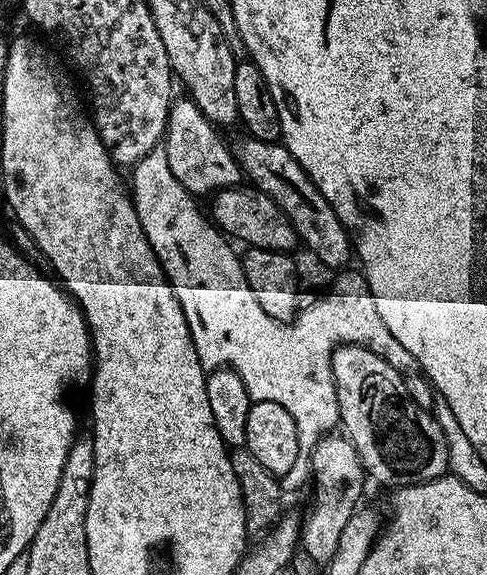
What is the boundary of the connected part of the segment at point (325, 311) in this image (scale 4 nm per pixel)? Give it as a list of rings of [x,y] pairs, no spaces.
[[[160,145],[154,147],[149,153],[145,153],[145,157],[141,157],[141,161],[135,164],[133,170],[130,172],[131,183],[129,179],[129,194],[135,205],[135,212],[141,221],[141,229],[145,233],[145,237],[149,241],[149,245],[153,249],[153,253],[159,258],[160,263],[163,264],[163,274],[166,275],[168,283],[175,290],[177,301],[181,305],[181,309],[185,313],[185,321],[189,325],[189,333],[193,345],[197,349],[197,357],[201,361],[204,369],[214,369],[217,367],[229,367],[232,371],[236,371],[241,377],[241,381],[245,381],[245,389],[249,393],[249,397],[256,403],[261,401],[273,401],[277,405],[281,405],[281,409],[287,410],[289,417],[293,417],[293,425],[297,425],[297,445],[299,452],[297,453],[297,461],[293,461],[293,465],[289,469],[289,473],[278,476],[279,488],[283,490],[284,496],[291,497],[295,495],[303,486],[308,486],[309,480],[312,478],[311,473],[311,454],[313,449],[317,447],[320,440],[327,434],[334,432],[340,426],[339,421],[339,406],[337,405],[337,389],[333,385],[333,369],[331,368],[331,358],[338,347],[344,346],[348,343],[369,349],[373,353],[380,355],[386,363],[393,365],[393,369],[397,369],[400,375],[407,377],[416,370],[417,364],[413,353],[409,353],[405,349],[405,345],[401,345],[401,341],[397,341],[397,337],[393,337],[393,333],[389,333],[389,325],[385,325],[385,321],[381,321],[381,313],[377,313],[377,305],[375,299],[371,296],[371,290],[367,284],[367,278],[363,276],[362,270],[343,269],[338,272],[339,275],[335,279],[335,284],[331,287],[331,292],[328,295],[320,294],[318,299],[313,301],[313,305],[309,308],[300,310],[299,314],[289,323],[282,323],[281,321],[273,321],[273,317],[269,317],[269,313],[265,313],[265,309],[261,309],[261,305],[257,305],[257,297],[253,297],[253,289],[249,289],[249,281],[245,281],[245,273],[243,272],[243,260],[230,247],[228,236],[224,235],[206,214],[199,212],[196,196],[191,192],[186,191],[181,185],[181,181],[177,181],[177,177],[173,177],[173,169],[169,169],[169,157],[167,156],[166,146]]]

